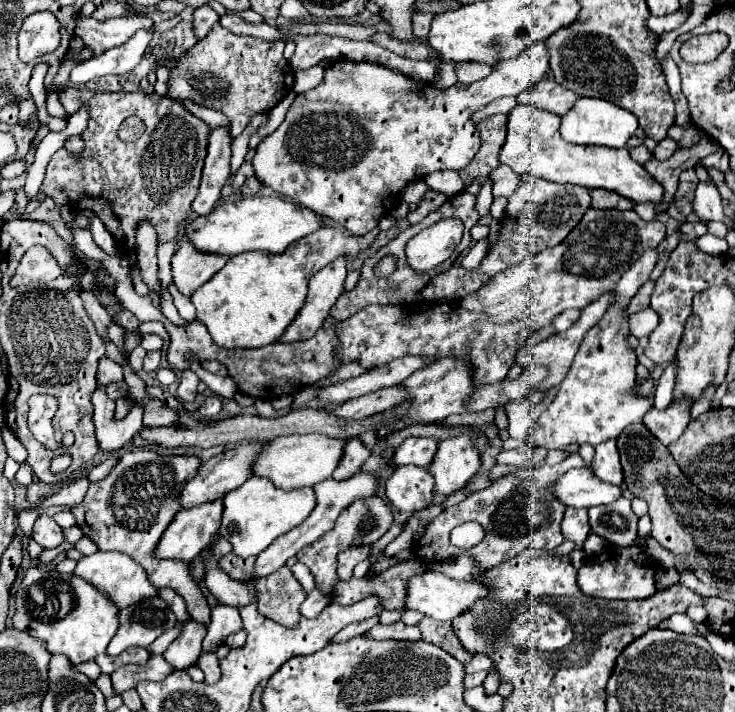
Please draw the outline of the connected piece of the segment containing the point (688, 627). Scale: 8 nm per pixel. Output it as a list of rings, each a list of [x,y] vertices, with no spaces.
[[[673,614],[669,618],[669,628],[675,632],[681,632],[681,634],[703,634],[695,628],[695,624],[685,614]]]

